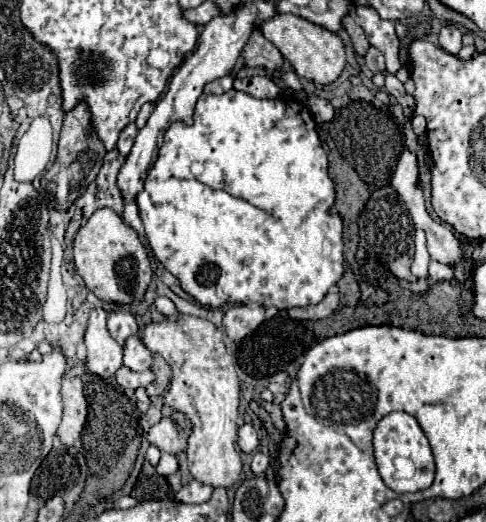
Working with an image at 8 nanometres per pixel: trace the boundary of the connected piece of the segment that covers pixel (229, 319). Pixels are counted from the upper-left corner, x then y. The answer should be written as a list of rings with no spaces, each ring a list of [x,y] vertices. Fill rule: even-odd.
[[[235,304],[223,314],[223,328],[231,340],[243,340],[265,320],[263,306]]]

